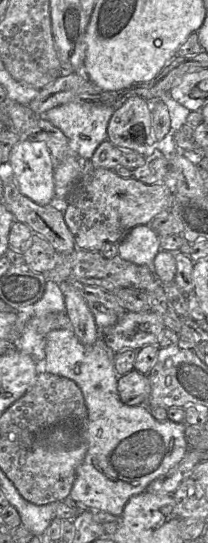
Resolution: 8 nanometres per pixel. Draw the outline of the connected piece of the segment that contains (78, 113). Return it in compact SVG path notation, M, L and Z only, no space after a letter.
M74 101L40 116L64 133L76 156L90 162L97 147L107 139L108 123L115 110L110 104Z

